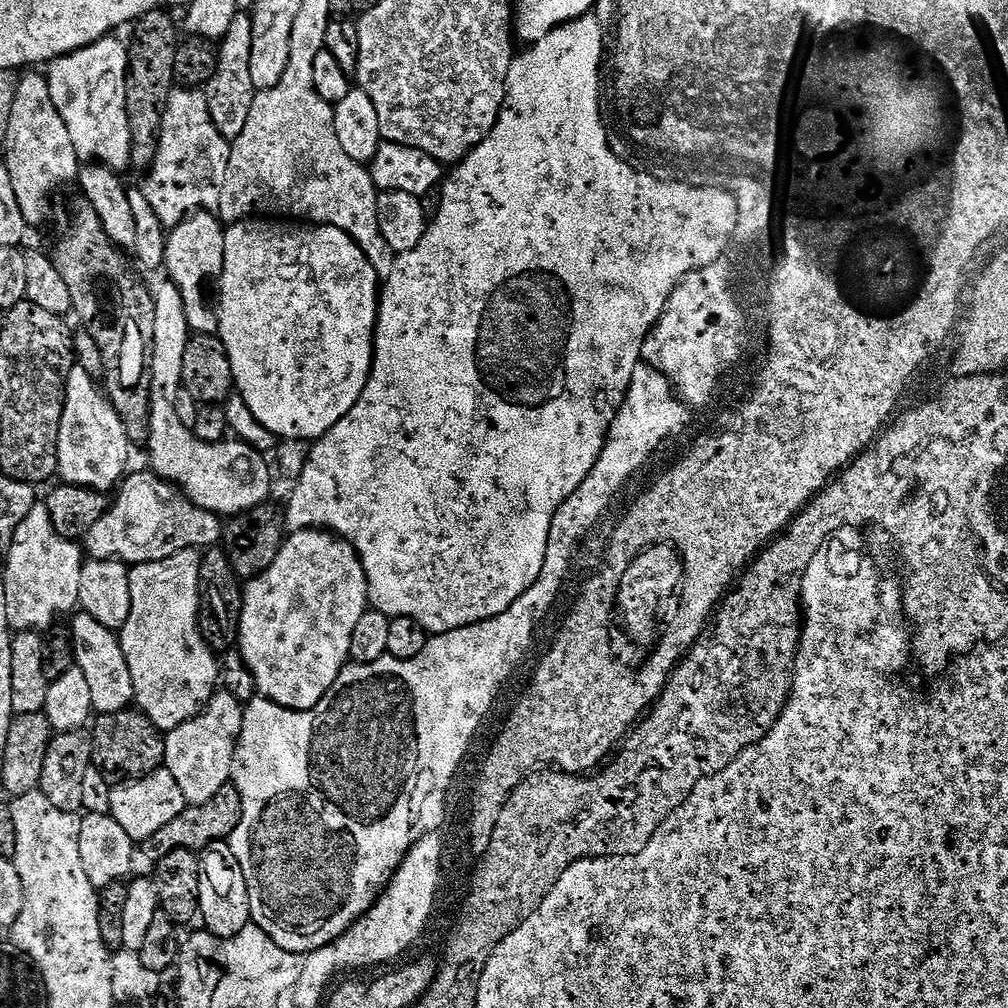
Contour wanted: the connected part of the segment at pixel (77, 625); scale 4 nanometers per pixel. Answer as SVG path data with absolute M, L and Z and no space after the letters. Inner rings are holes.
M82 610L77 611L72 618L72 648L76 651L74 662L86 674L93 698L93 709L102 713L120 712L129 707L136 698L134 678L130 676L130 666L120 645L119 635L98 622L98 618L91 617Z

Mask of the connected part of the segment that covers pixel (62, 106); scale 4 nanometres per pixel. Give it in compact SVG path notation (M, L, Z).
M109 34L102 40L95 40L76 52L58 57L47 65L46 75L50 86L50 98L54 98L54 106L58 114L62 114L62 122L66 122L66 130L70 130L70 142L74 142L74 150L81 158L99 162L111 168L113 172L123 173L124 167L132 164L132 139L130 138L130 118L126 112L126 86L128 85L128 50L125 41L115 40Z

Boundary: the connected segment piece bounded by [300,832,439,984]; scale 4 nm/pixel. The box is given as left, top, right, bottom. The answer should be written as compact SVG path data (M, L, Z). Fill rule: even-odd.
M431 832L419 840L413 848L404 855L400 869L388 883L387 888L380 893L379 900L372 905L372 909L352 927L341 934L337 940L330 944L324 944L316 952L316 960L300 960L300 966L308 972L308 976L314 972L314 978L320 980L320 984L326 984L333 973L330 972L336 964L340 967L348 967L348 964L364 964L364 960L380 960L384 956L392 956L392 952L400 952L416 932L420 932L420 924L424 924L424 916L430 916L429 909L432 892L435 889L436 856L439 855L437 841Z

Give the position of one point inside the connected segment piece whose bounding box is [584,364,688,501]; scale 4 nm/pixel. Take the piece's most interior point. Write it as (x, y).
(650, 413)

